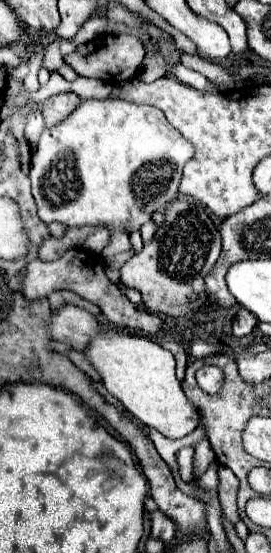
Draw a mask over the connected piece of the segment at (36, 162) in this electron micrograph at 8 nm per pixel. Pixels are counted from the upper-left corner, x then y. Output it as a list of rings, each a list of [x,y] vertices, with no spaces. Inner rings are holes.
[[[87,98],[87,100],[81,100],[81,104],[65,120],[61,120],[57,126],[43,130],[41,140],[39,140],[39,152],[35,152],[31,156],[31,174],[29,176],[31,176],[31,192],[33,192],[33,198],[37,202],[37,214],[45,224],[49,224],[49,222],[61,222],[65,226],[105,224],[111,230],[119,230],[119,228],[127,228],[127,222],[129,222],[129,230],[141,228],[141,224],[145,224],[145,220],[149,220],[161,208],[161,204],[167,204],[171,198],[175,198],[179,182],[181,182],[181,170],[191,158],[193,158],[193,146],[189,146],[189,142],[185,142],[185,138],[181,138],[181,134],[177,134],[177,130],[173,130],[173,126],[167,122],[165,114],[159,108],[139,106],[135,102],[127,102],[121,98],[105,98],[105,100]]]

